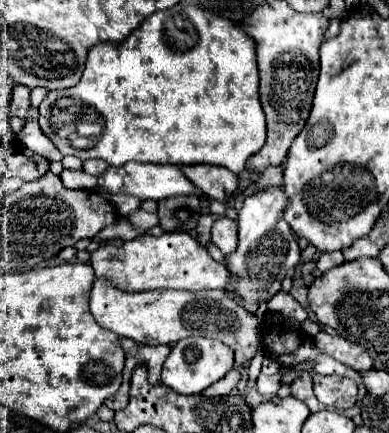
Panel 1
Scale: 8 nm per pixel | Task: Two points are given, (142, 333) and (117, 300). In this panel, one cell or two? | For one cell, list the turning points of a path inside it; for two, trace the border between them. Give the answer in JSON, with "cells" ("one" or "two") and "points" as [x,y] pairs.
{"cells":"one","points":[[135,332]]}

